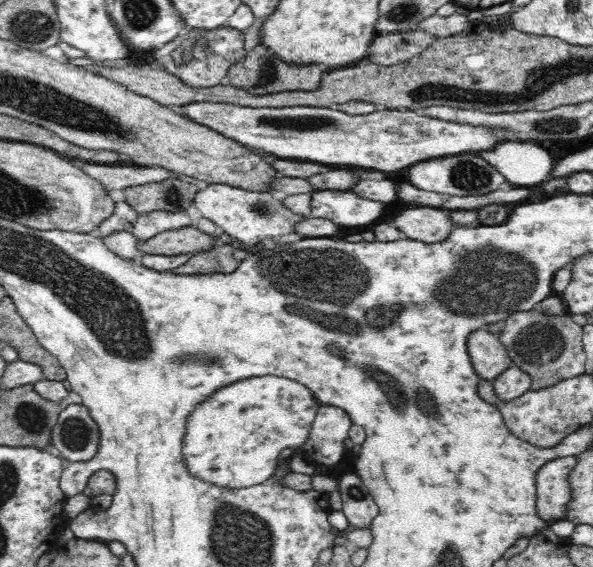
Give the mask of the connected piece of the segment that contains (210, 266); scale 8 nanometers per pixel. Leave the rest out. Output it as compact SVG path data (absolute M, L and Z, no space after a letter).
M229 244L215 245L211 250L195 253L183 266L175 268L172 274L217 274L234 271L237 260L233 257L235 248Z

